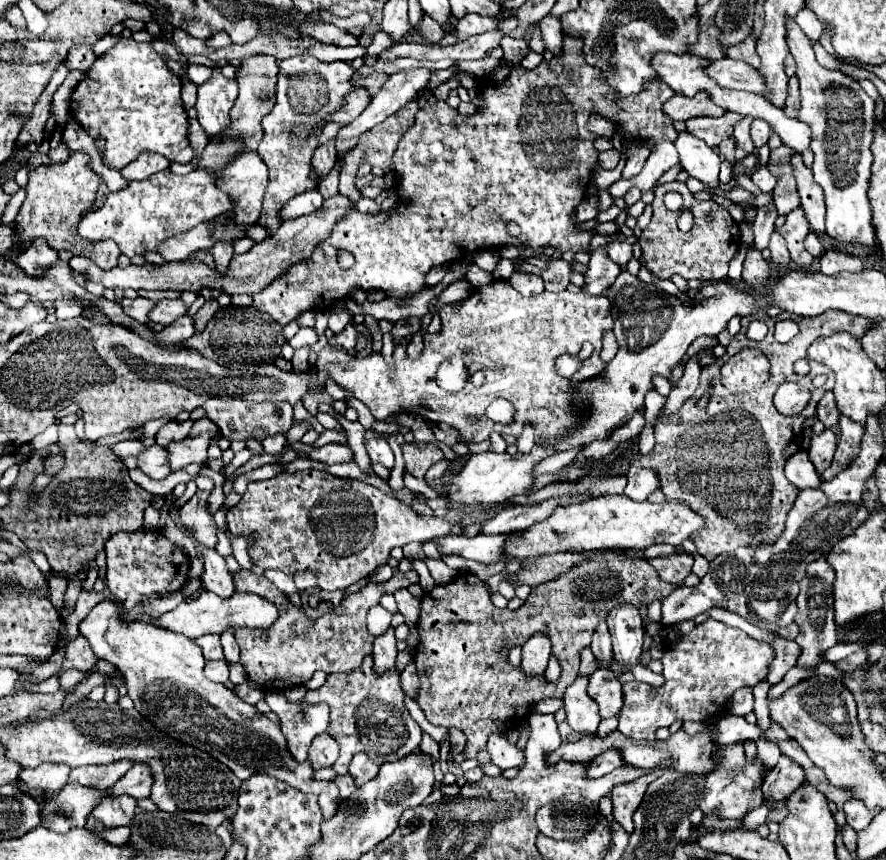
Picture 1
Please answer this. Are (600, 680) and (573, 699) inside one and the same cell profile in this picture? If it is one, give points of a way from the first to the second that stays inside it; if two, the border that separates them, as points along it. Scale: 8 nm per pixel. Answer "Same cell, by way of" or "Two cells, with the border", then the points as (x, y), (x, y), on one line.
Two cells, with the border (589, 677), (587, 691), (590, 695), (590, 698), (592, 698), (592, 700), (594, 700), (594, 702), (598, 704), (601, 719)

